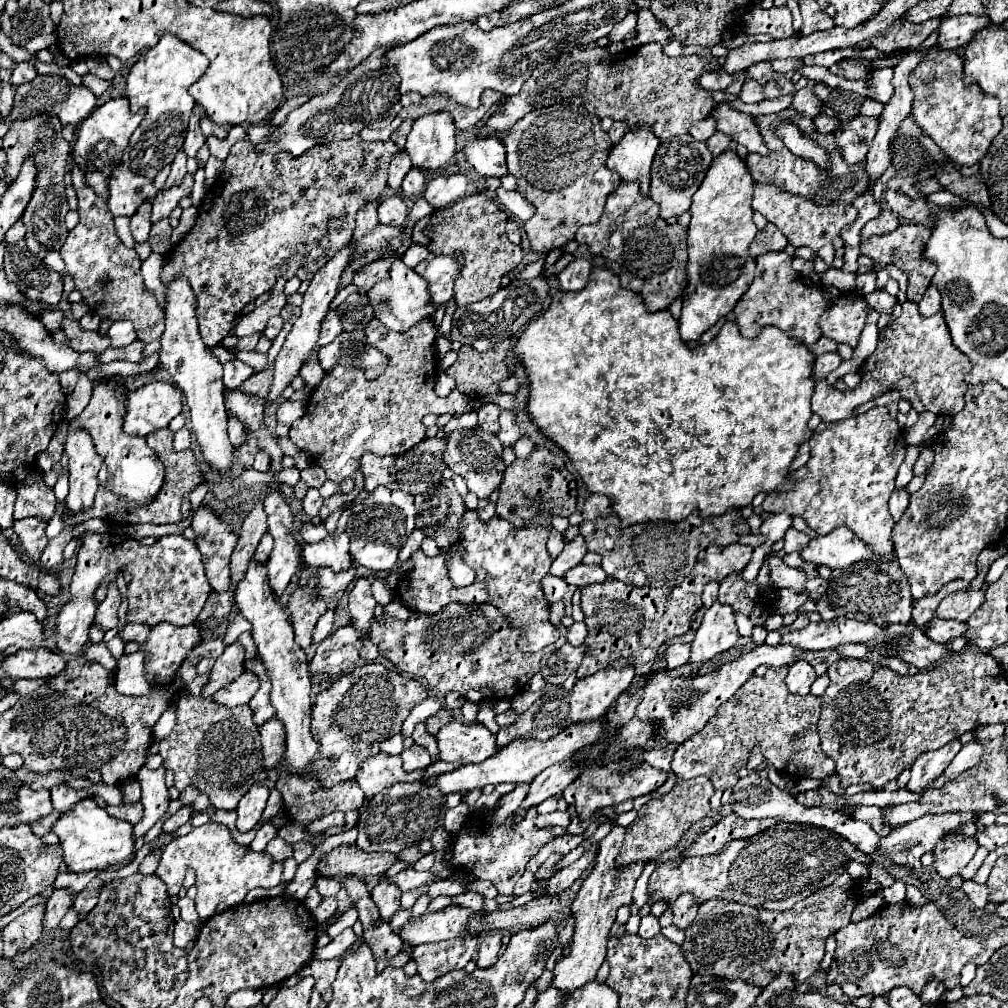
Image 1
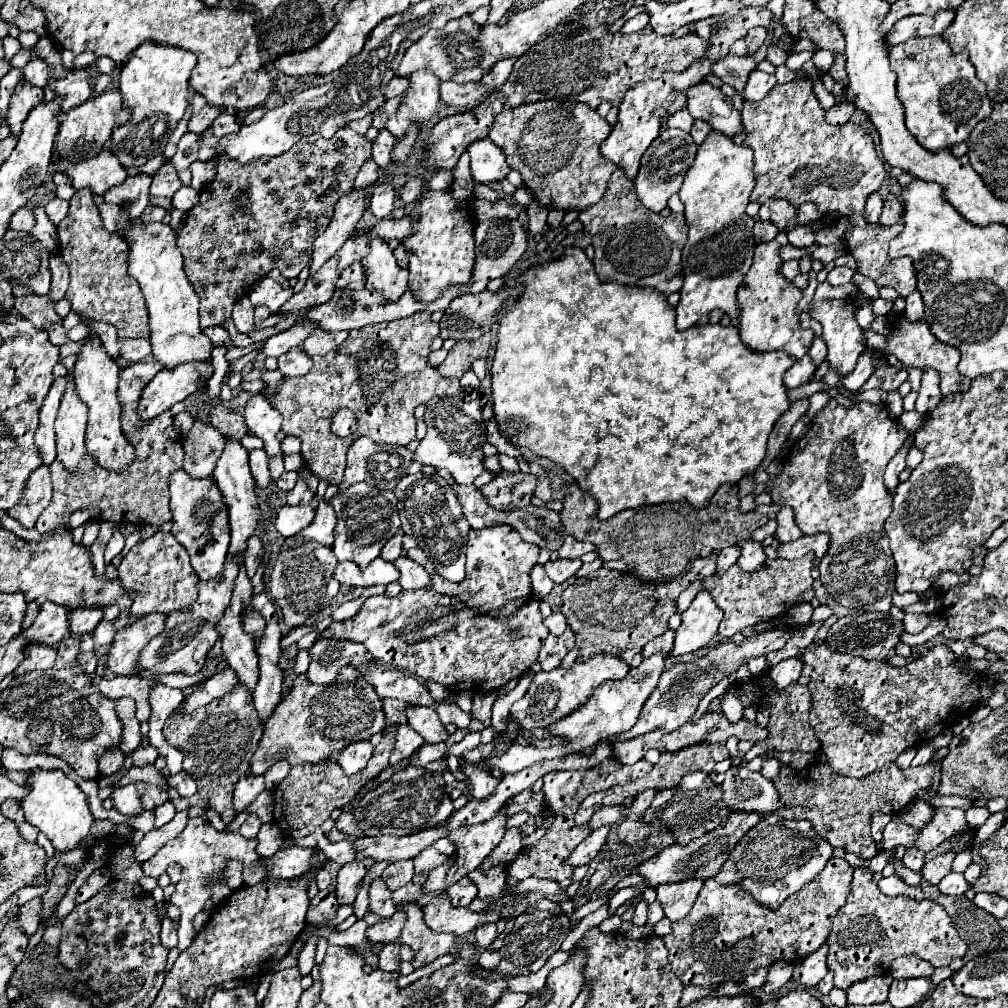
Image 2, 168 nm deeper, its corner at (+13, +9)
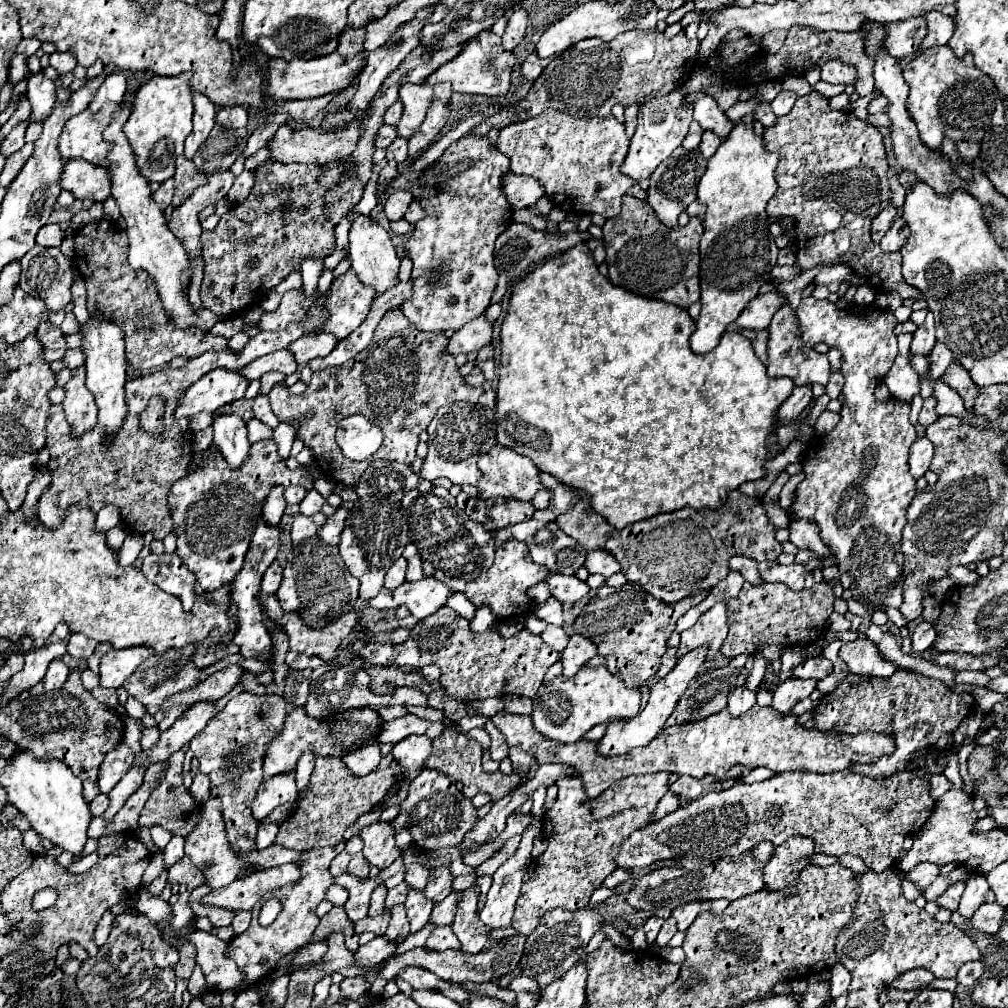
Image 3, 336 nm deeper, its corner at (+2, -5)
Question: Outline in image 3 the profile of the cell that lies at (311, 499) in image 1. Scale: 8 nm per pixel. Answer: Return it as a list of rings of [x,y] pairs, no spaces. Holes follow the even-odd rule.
[[[311,489],[307,495],[305,495],[305,499],[301,501],[301,513],[303,515],[315,515],[317,511],[321,511],[321,507],[323,507],[323,503],[325,503],[325,499],[315,491],[315,489]]]

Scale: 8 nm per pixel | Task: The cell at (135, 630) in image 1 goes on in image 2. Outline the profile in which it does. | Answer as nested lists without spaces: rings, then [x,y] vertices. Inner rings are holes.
[[[116,619],[112,621],[100,621],[94,629],[94,651],[96,655],[106,655],[112,647],[114,635],[116,635]]]

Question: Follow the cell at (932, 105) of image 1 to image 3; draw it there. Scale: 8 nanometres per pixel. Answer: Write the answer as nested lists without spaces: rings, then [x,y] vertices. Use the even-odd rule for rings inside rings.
[[[943,45],[943,47],[933,47],[931,51],[925,51],[923,55],[919,55],[915,61],[911,61],[905,69],[903,69],[903,77],[909,85],[909,97],[907,97],[907,111],[911,115],[911,119],[917,123],[921,141],[931,147],[931,151],[939,151],[941,143],[945,137],[955,139],[957,141],[981,141],[983,135],[995,127],[995,125],[1003,125],[1005,123],[1005,103],[995,87],[995,83],[991,81],[989,75],[985,75],[983,71],[979,71],[973,63],[973,55],[967,53],[963,59],[955,57],[953,51]]]

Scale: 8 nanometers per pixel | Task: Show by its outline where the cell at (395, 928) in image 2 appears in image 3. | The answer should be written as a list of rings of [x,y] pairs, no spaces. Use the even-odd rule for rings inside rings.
[[[375,937],[373,941],[369,941],[367,945],[361,945],[355,951],[353,961],[357,967],[375,967],[383,959],[391,957],[395,953],[395,949],[397,949],[397,945],[391,943],[387,937]]]

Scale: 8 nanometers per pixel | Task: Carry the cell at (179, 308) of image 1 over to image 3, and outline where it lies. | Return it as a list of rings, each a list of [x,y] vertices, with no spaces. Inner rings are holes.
[[[129,95],[129,99],[121,105],[121,109],[113,115],[111,123],[107,125],[107,131],[103,131],[103,139],[111,145],[111,149],[107,153],[111,195],[121,209],[121,215],[125,219],[125,231],[129,235],[129,265],[135,269],[145,269],[147,273],[153,275],[153,279],[157,283],[157,291],[159,291],[161,301],[163,301],[163,307],[171,315],[171,321],[175,325],[179,325],[179,327],[195,325],[207,333],[211,329],[211,325],[215,325],[219,321],[219,317],[211,311],[205,311],[205,309],[195,313],[187,295],[183,295],[181,281],[183,281],[183,275],[187,273],[187,267],[189,267],[187,253],[183,251],[183,245],[179,243],[179,239],[175,239],[175,235],[169,231],[165,213],[155,205],[155,201],[151,197],[149,181],[139,173],[135,153],[131,151],[131,145],[121,131],[121,127],[129,119],[131,111],[133,111],[133,95]]]

